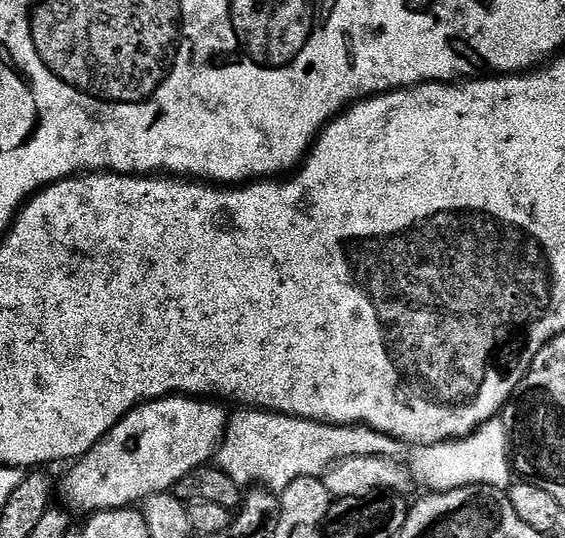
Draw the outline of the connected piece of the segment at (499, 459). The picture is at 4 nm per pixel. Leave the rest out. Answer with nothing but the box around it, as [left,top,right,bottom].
[407,418,515,492]

